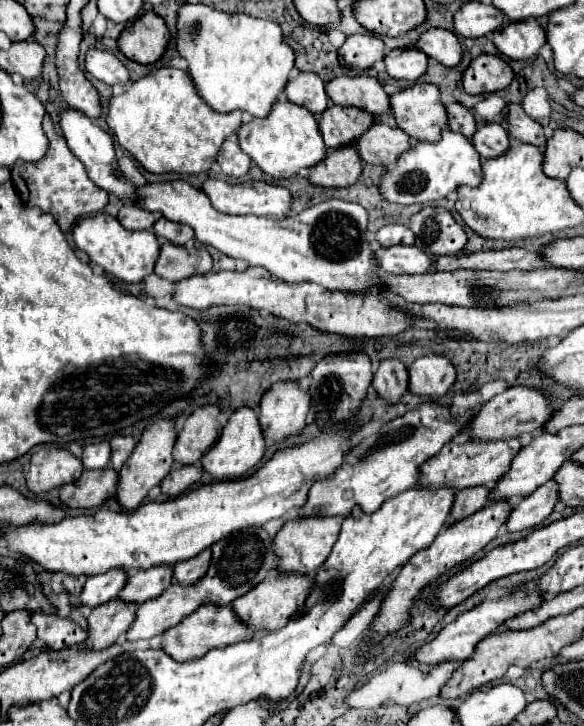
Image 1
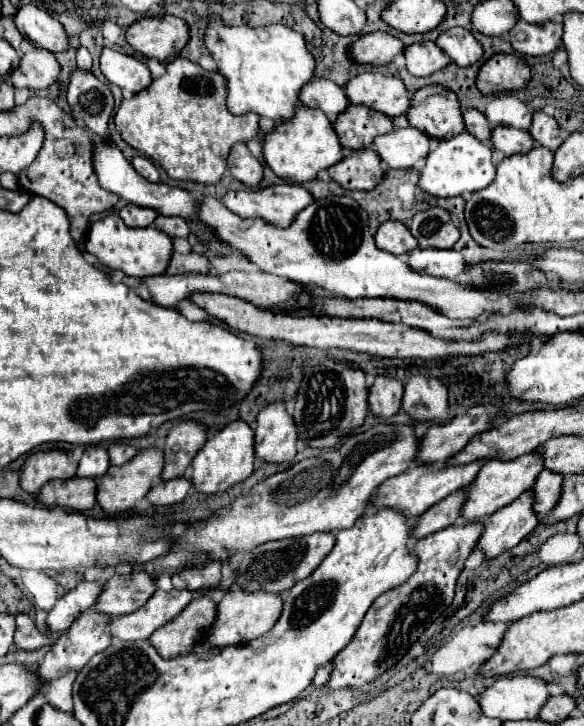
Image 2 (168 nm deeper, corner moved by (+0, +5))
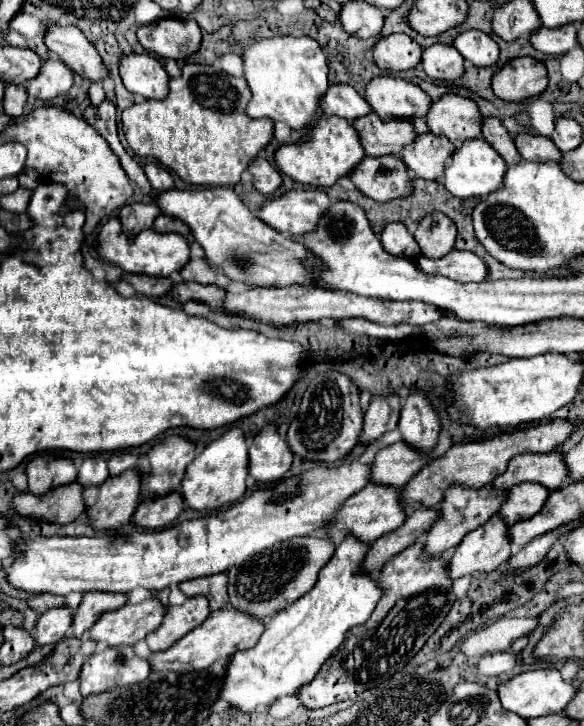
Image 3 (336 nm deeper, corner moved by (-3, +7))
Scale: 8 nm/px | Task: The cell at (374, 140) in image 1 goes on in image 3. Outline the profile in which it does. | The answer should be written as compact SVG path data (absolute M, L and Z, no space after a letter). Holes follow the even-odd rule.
M426 132L426 134L416 134L416 140L408 144L404 152L400 152L400 158L404 160L406 168L414 172L414 176L426 180L438 180L444 174L442 170L452 150L454 144L448 138Z

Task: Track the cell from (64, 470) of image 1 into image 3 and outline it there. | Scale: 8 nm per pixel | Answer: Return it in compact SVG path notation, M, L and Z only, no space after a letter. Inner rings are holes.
M38 454L26 464L28 490L32 494L44 494L54 486L70 484L76 480L76 466L72 458L54 456L54 454Z

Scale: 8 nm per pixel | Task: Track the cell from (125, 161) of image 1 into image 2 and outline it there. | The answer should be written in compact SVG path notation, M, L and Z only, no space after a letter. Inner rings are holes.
M135 156L133 158L133 162L131 162L133 166L135 166L135 170L143 176L143 178L147 178L149 182L159 182L159 170L155 168L155 164L151 162L151 160L147 160L145 156Z

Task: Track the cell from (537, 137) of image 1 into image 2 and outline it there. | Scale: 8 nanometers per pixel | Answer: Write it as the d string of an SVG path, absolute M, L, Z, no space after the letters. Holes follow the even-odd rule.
M541 110L533 114L533 126L529 128L529 132L531 132L531 136L535 138L537 144L541 144L541 146L545 146L549 150L557 150L565 140L557 120L547 116Z

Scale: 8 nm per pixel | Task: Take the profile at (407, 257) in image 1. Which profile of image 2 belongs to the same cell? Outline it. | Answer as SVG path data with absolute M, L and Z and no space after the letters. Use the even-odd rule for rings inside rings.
M413 250L407 254L409 266L421 274L433 274L437 278L455 280L467 268L463 256L457 250Z

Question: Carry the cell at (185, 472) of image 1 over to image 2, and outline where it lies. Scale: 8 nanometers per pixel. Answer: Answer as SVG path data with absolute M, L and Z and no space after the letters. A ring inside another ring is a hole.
M173 478L169 482L159 482L147 494L147 500L153 506L173 506L185 500L187 492L191 490L191 482L187 478Z

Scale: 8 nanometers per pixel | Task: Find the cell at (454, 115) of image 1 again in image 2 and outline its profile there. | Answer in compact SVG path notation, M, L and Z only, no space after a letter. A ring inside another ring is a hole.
M465 110L463 112L463 118L465 118L465 130L471 132L475 138L479 138L481 142L489 144L491 142L491 128L489 128L489 122L487 118L479 112L479 110Z

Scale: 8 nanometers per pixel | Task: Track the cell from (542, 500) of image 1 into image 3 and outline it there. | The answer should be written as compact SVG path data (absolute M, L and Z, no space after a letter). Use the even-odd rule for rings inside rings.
M494 514L486 524L468 532L458 550L450 558L450 576L460 578L464 574L488 574L512 556L508 544L508 524Z

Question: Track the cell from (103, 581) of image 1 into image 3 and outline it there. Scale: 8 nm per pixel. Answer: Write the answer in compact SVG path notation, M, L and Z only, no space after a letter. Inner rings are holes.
M58 606L46 610L36 624L36 642L42 644L56 644L62 640L68 630L72 628L72 608L70 606Z

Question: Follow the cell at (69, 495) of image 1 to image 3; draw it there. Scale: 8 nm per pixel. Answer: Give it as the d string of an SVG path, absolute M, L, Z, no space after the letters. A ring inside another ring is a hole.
M80 482L52 488L52 492L46 492L44 496L36 496L32 492L22 492L12 500L12 508L20 516L68 524L86 512L82 492L84 492L84 488Z

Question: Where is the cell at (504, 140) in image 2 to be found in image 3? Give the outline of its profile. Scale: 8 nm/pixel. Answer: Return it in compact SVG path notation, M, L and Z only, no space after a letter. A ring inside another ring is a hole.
M522 132L514 138L514 144L516 144L520 156L528 162L548 162L548 160L560 162L560 158L562 158L560 150L556 150L554 142L546 136Z

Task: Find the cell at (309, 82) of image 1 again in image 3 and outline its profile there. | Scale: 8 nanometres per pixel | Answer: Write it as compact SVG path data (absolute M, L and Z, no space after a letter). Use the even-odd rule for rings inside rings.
M336 84L330 86L324 96L320 96L320 110L328 116L340 116L348 122L354 122L356 118L362 118L372 112L364 96L360 96L352 86L348 84Z

